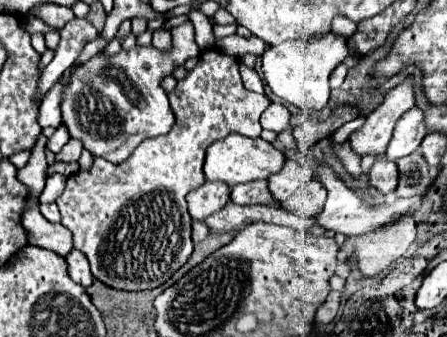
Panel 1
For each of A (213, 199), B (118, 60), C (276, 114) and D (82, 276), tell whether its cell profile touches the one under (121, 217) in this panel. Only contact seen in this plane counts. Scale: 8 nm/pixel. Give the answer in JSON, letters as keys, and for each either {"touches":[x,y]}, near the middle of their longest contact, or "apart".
{"A":{"touches":[186,200]},"B":{"touches":[143,140]},"C":{"touches":[261,115]},"D":{"touches":[87,261]}}

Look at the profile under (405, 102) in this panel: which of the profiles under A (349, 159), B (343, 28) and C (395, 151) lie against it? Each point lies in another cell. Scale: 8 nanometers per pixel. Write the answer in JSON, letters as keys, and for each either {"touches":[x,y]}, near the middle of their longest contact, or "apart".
{"A":{"touches":[353,149]},"B":"apart","C":{"touches":[393,128]}}

